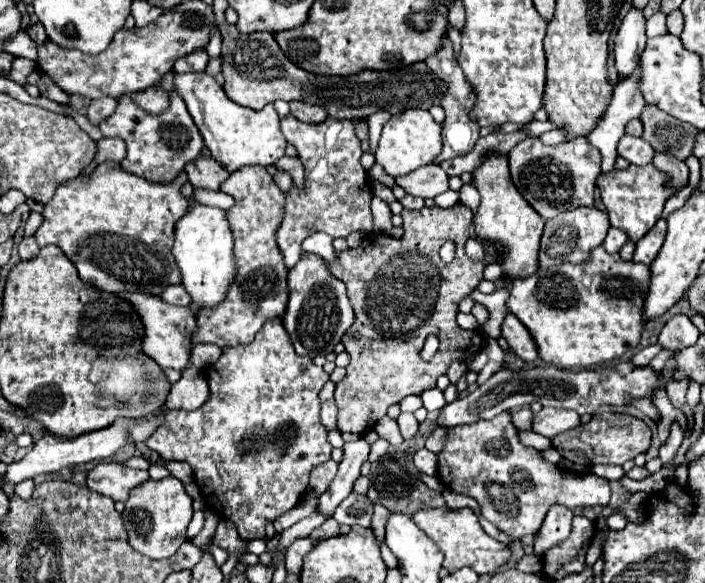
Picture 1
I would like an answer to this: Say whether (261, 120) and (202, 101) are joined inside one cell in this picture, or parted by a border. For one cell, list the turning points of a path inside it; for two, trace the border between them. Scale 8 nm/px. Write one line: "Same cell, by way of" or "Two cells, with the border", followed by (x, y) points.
Same cell, by way of (231, 113)

